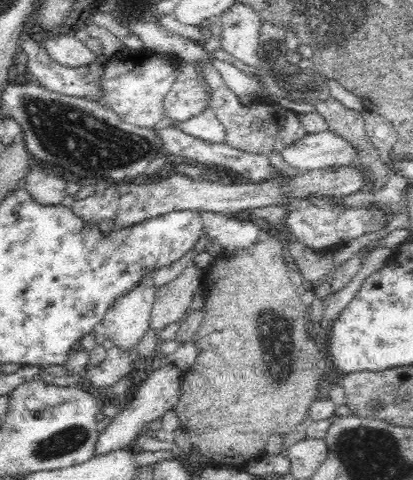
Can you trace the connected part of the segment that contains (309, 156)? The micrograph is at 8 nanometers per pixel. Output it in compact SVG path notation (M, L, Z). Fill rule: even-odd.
M325 131L306 135L281 151L283 161L299 173L357 164L357 152L341 136Z

